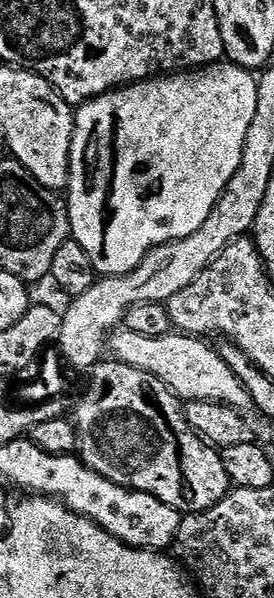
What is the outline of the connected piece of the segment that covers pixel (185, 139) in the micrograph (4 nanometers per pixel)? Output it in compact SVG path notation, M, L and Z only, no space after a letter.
M219 61L189 71L167 73L157 77L144 79L129 85L123 85L105 95L97 95L77 108L72 133L72 149L70 150L70 185L68 188L68 206L70 209L70 233L75 241L84 248L84 253L92 261L95 272L99 276L127 275L154 247L170 243L173 239L188 237L188 233L196 233L204 221L208 221L208 213L216 205L216 201L224 193L228 181L240 169L240 157L244 149L244 141L248 137L248 125L252 125L252 117L256 117L256 101L258 100L258 79L251 72L238 67L229 61Z

